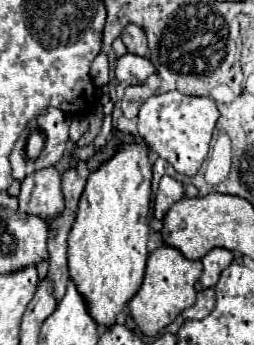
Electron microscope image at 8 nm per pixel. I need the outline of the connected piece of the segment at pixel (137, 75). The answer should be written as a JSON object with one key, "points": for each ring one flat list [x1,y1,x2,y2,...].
{"points":[[126,54,116,60,118,82,128,82,128,84,136,86,136,84,144,84,148,80,148,76,152,76,152,74,156,74,156,70,148,58]]}

